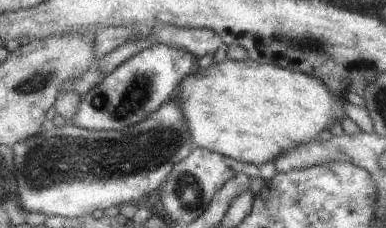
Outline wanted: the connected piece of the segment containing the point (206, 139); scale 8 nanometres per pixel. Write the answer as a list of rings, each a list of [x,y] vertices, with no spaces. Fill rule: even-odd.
[[[253,59],[213,62],[206,69],[198,68],[179,83],[175,94],[195,148],[209,149],[257,166],[275,161],[283,151],[293,151],[303,143],[311,143],[321,138],[322,132],[329,131],[331,125],[341,124],[348,117],[344,109],[347,99],[335,97],[317,77],[275,65],[257,63]]]

